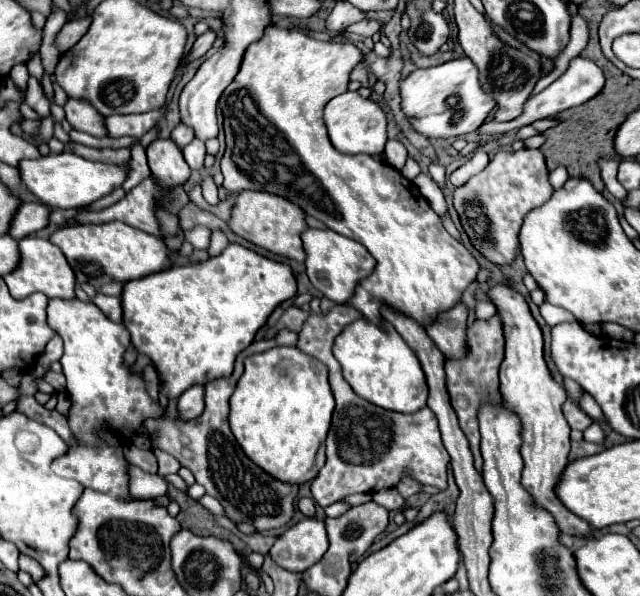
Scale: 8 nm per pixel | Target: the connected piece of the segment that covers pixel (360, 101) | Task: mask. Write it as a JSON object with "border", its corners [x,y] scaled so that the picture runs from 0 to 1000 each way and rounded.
{"border":[[[538,156],[522,163],[509,183],[506,183],[506,203],[513,213],[516,240],[531,257],[575,257],[575,260],[594,260],[603,243],[603,190],[591,173],[581,166],[569,166],[559,156]]]}

